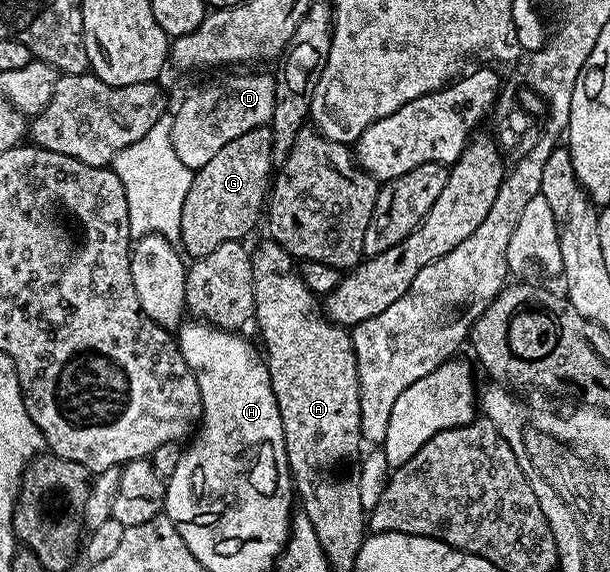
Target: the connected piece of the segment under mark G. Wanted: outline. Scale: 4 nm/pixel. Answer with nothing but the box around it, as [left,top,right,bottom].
[181,125,273,260]

